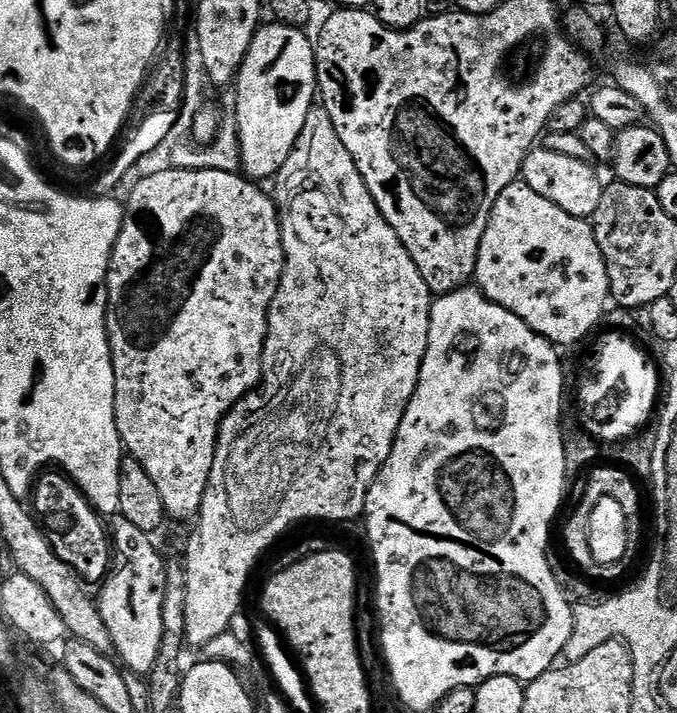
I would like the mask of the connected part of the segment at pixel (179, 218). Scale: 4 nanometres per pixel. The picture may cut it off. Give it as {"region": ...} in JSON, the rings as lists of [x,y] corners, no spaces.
{"region":[[[171,168],[154,174],[143,182],[131,185],[126,199],[124,225],[112,251],[108,267],[108,341],[114,366],[114,414],[120,440],[127,455],[142,462],[142,470],[150,474],[158,494],[162,494],[165,513],[176,520],[188,520],[200,515],[202,498],[214,466],[216,439],[224,416],[260,383],[264,374],[264,343],[268,337],[268,307],[272,305],[284,273],[284,242],[280,233],[280,210],[271,195],[263,192],[259,183],[240,172],[226,170],[194,170]]]}

